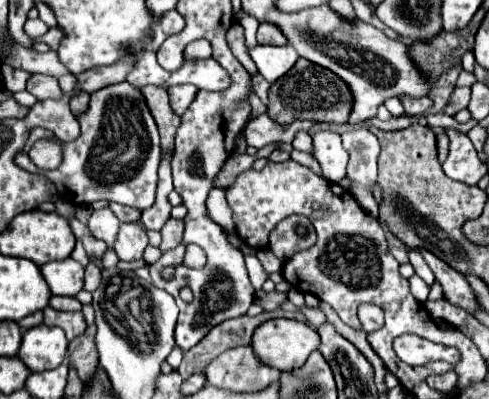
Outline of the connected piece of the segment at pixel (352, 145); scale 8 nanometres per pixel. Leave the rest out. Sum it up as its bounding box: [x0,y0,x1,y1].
[343,127,379,217]

